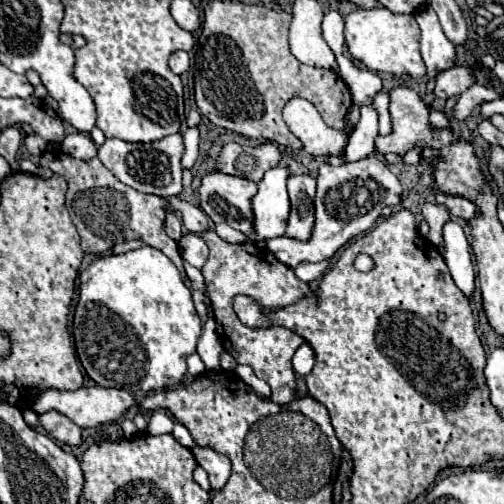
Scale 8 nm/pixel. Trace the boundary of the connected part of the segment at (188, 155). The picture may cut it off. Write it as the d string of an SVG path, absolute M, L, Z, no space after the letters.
M198 127L188 129L186 133L182 133L184 137L184 155L182 155L182 169L192 169L196 157L198 157L198 143L200 143L200 135L198 135Z

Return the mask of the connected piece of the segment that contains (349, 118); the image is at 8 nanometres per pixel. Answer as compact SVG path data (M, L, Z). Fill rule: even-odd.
M294 97L284 107L284 121L290 131L302 141L304 149L314 157L340 157L346 141L360 119L360 107L354 103L346 115L344 129L328 127L316 107L300 97Z

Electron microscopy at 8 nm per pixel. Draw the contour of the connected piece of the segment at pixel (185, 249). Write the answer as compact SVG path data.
M196 233L182 235L182 239L178 243L178 249L180 249L182 259L186 263L194 265L194 267L202 267L206 263L206 259L208 259L208 247L202 241L202 237L196 235Z

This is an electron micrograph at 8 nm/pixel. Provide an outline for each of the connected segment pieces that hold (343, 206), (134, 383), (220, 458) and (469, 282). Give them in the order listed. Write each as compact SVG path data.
M372 155L356 163L346 163L342 167L322 163L316 181L318 181L318 193L314 201L316 215L314 215L314 227L310 239L300 241L284 235L266 241L266 247L276 255L276 259L290 269L296 269L300 263L320 263L330 259L348 239L364 231L370 231L374 227L378 219L378 203L382 213L384 207L400 205L400 197L402 197L402 185L396 179L396 175L390 173L384 161Z
M142 245L128 253L96 257L80 275L80 299L74 313L74 341L86 373L102 387L124 391L156 391L184 379L186 357L196 351L202 325L194 309L192 291L182 281L178 267L158 249Z
M196 445L192 449L192 453L196 455L198 465L208 473L212 489L224 487L224 483L228 481L228 475L230 475L230 459L224 453L218 453L210 447L200 447L200 445Z
M448 221L444 225L444 261L456 287L470 299L476 293L476 273L466 235L456 221Z

